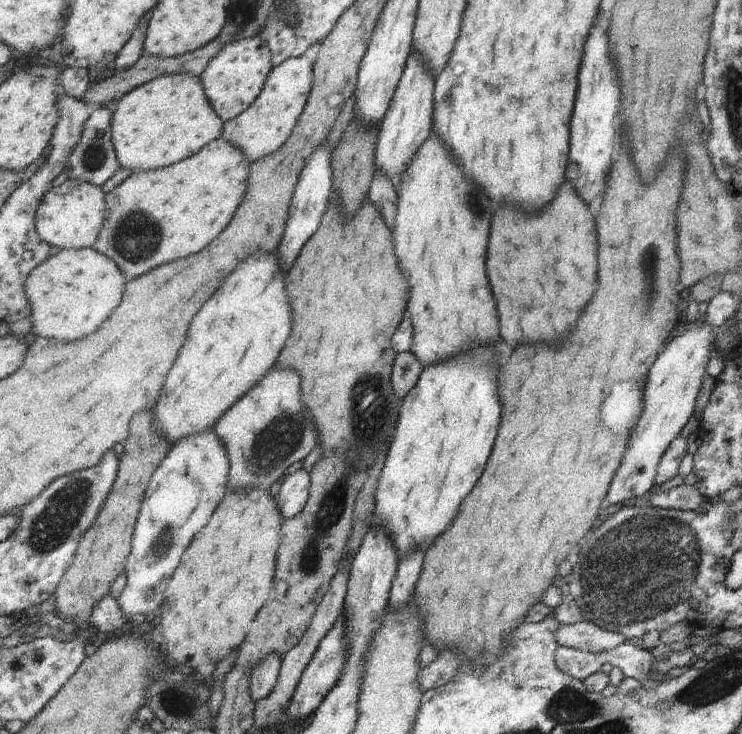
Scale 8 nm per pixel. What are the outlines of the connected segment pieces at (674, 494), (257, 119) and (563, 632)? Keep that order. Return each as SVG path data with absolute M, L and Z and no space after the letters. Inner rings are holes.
M679 485L668 489L660 488L648 498L651 507L676 510L679 512L703 512L706 507L705 499L691 485Z
M291 57L283 64L274 66L263 92L239 118L224 123L223 138L243 150L252 162L259 161L281 149L302 118L314 85L314 65L305 57Z
M585 620L570 625L561 623L555 632L555 638L559 645L592 653L611 650L628 640L619 632L603 630Z

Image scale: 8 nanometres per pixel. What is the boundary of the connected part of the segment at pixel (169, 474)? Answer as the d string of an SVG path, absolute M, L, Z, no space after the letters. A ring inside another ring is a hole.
M215 428L187 436L183 442L171 447L166 460L154 472L142 501L134 544L126 562L128 581L121 598L118 598L125 615L147 614L163 604L165 590L181 564L185 550L195 534L211 522L215 510L226 497L230 470L226 443L215 434Z

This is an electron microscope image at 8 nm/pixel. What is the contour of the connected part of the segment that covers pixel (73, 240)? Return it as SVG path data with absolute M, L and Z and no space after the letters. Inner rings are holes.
M79 178L67 179L46 194L42 205L39 206L35 224L39 234L51 246L60 249L94 248L109 213L106 194L101 187Z

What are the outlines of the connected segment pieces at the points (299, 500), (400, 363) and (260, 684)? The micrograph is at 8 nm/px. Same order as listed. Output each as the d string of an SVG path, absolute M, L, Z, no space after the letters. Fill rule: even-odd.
M298 469L285 477L276 498L284 521L302 514L307 501L310 500L312 485L310 472L304 469Z
M413 352L398 353L398 357L395 359L394 373L391 376L391 384L400 400L415 388L423 374L423 369L422 362Z
M269 654L259 666L255 666L251 674L251 693L255 702L267 698L275 690L281 666L282 658L279 658L279 654Z

